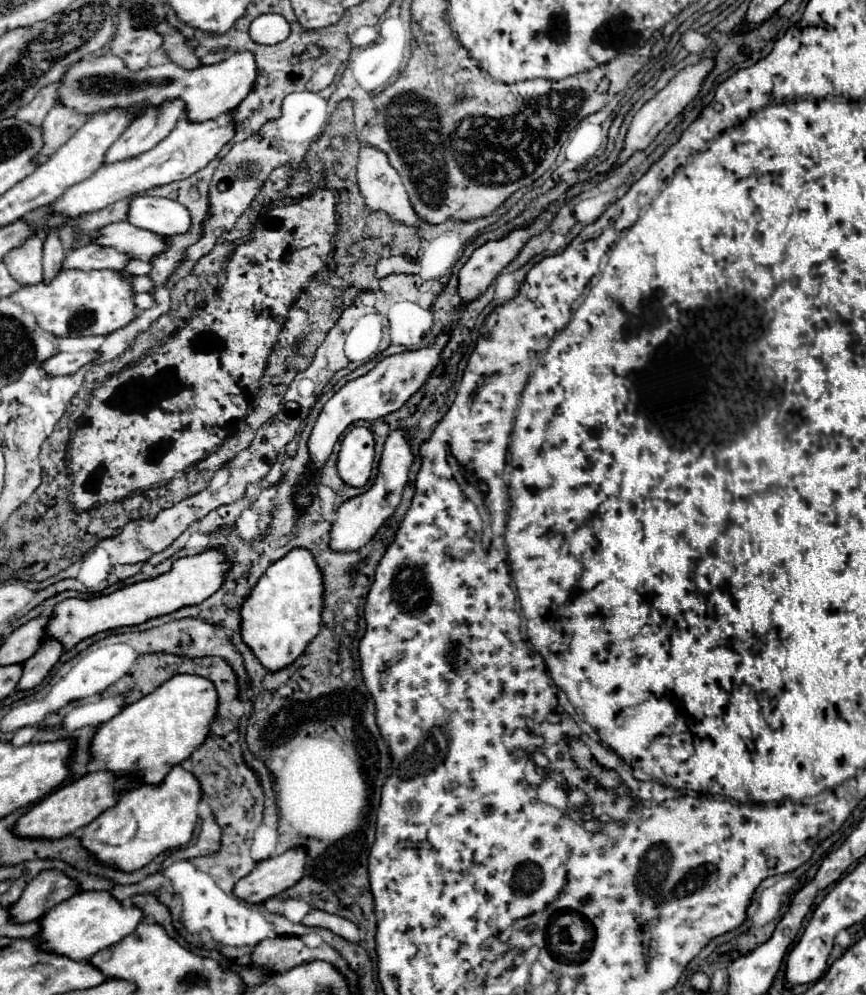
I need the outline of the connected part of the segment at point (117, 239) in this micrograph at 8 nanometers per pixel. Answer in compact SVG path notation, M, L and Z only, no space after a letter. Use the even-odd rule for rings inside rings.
M129 221L113 223L99 229L93 243L115 247L117 251L129 253L133 259L139 259L139 261L151 261L155 255L165 253L169 249L165 237L139 229Z

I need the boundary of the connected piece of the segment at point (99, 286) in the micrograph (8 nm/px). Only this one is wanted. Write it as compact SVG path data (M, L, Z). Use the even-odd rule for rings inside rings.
M65 269L49 285L39 283L19 289L11 295L11 301L33 313L37 325L55 337L109 335L137 317L133 281L115 269Z

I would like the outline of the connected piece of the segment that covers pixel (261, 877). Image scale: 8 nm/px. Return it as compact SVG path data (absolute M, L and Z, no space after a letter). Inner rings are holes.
M295 847L283 855L259 861L259 865L235 885L233 893L247 903L263 903L293 887L303 877L305 859L305 849Z

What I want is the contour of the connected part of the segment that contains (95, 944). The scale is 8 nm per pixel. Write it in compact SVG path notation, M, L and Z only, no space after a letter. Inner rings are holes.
M81 891L61 905L53 907L39 919L41 925L41 949L55 951L75 961L87 961L97 951L119 943L125 935L133 933L143 919L143 911L137 905L123 907L109 891Z

